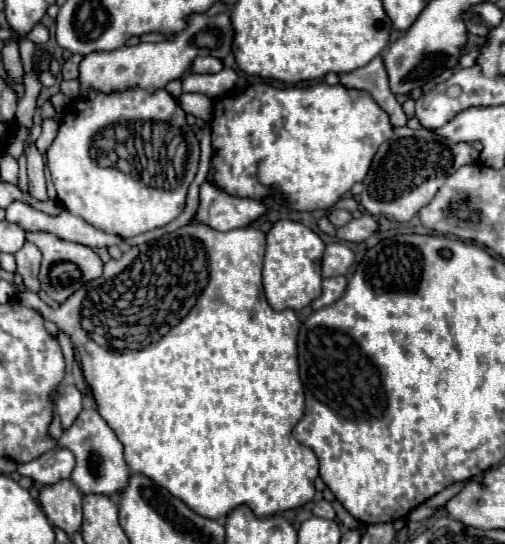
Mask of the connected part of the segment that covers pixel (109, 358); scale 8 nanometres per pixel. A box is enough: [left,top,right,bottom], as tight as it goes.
[19,223,319,519]

